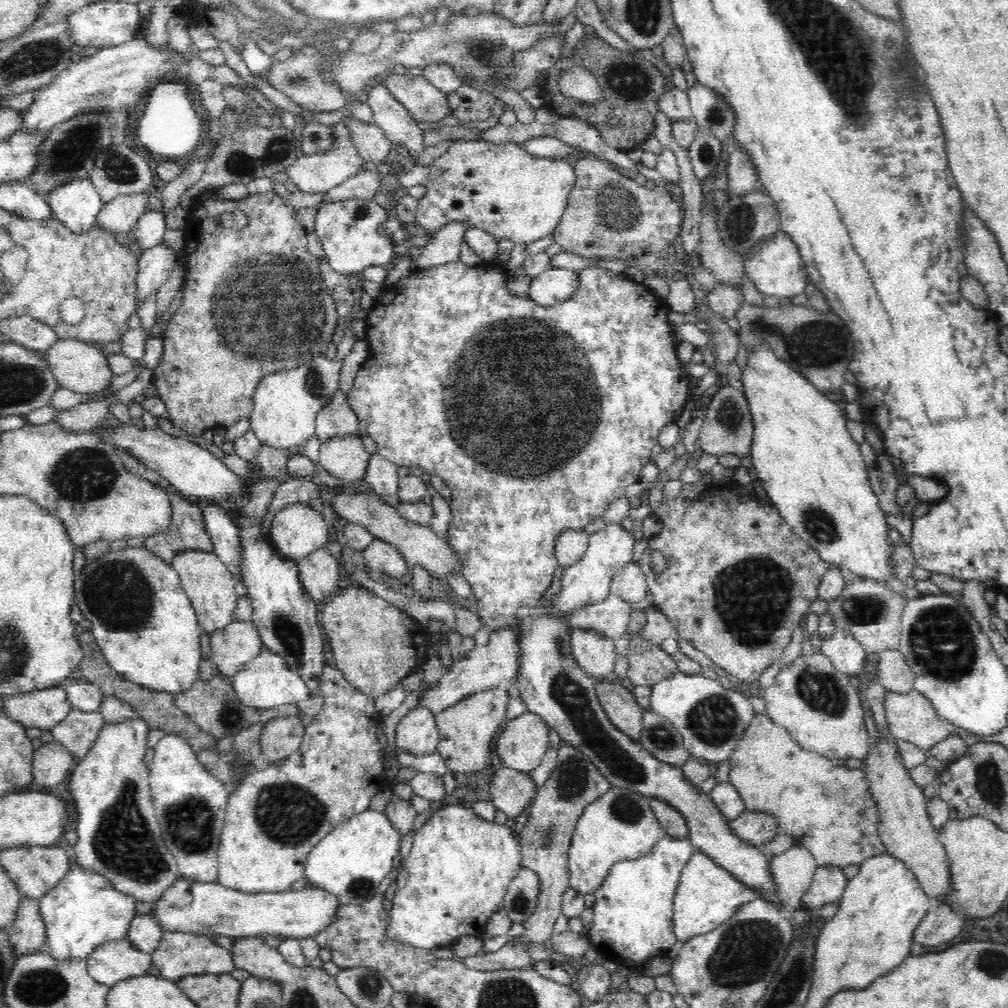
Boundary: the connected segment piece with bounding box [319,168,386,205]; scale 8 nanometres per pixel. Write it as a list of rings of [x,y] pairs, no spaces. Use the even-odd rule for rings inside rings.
[[[380,168],[378,171],[368,169],[358,171],[341,185],[324,193],[322,202],[319,205],[330,201],[347,201],[348,199],[376,200],[378,199],[376,190],[378,190],[384,174],[386,172]]]

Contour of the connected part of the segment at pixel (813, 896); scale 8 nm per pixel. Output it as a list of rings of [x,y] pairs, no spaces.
[[[819,866],[814,873],[810,888],[802,896],[802,909],[818,912],[825,904],[839,903],[848,880],[842,867]]]

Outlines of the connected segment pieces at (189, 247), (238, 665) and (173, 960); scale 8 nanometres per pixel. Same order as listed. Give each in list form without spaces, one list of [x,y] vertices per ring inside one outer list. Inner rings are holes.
[[[204,188],[198,196],[199,203],[191,214],[189,226],[186,228],[185,244],[182,257],[188,267],[182,272],[185,290],[180,307],[175,310],[173,316],[164,332],[161,335],[163,340],[163,355],[152,376],[152,383],[156,385],[159,397],[166,405],[168,418],[179,429],[186,431],[194,437],[202,437],[203,433],[212,430],[216,426],[228,428],[238,422],[244,420],[244,417],[250,416],[253,409],[253,396],[257,384],[266,376],[275,372],[283,371],[300,366],[303,362],[310,360],[312,357],[324,355],[328,344],[331,342],[334,330],[337,329],[340,316],[337,313],[336,305],[332,296],[328,292],[328,287],[324,284],[319,267],[320,259],[314,256],[307,247],[310,231],[306,230],[302,222],[298,219],[298,212],[292,205],[289,205],[284,197],[275,192],[258,193],[256,195],[248,195],[242,199],[223,199],[218,197],[214,188]],[[242,211],[248,217],[248,226],[240,230],[223,230],[219,228],[220,216],[224,212]]]
[[[232,621],[211,634],[211,658],[219,674],[232,678],[247,662],[258,656],[263,640],[252,622]]]
[[[165,932],[160,947],[152,954],[153,970],[159,976],[178,983],[184,976],[231,974],[235,963],[231,952],[220,947],[209,936],[184,932]]]

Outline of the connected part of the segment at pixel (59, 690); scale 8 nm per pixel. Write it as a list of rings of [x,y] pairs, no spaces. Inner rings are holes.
[[[52,687],[21,695],[8,695],[3,700],[6,716],[22,723],[26,728],[51,730],[72,710],[64,687]]]

